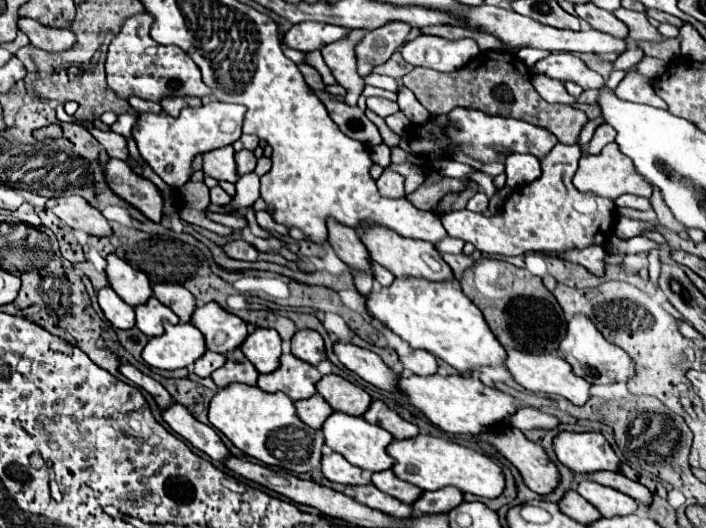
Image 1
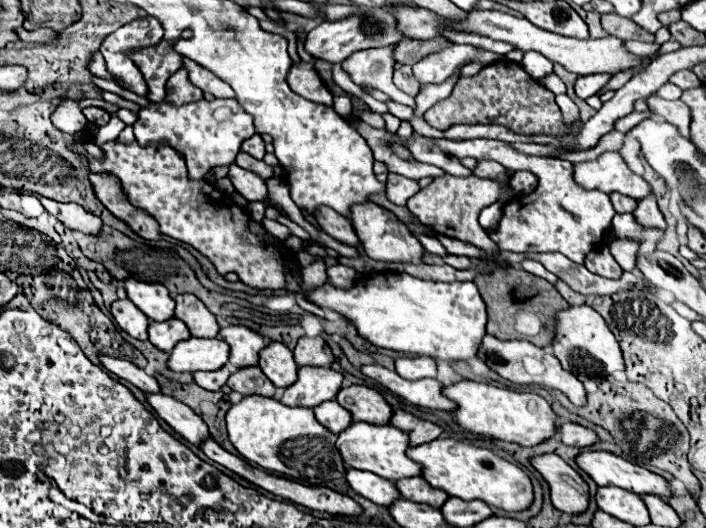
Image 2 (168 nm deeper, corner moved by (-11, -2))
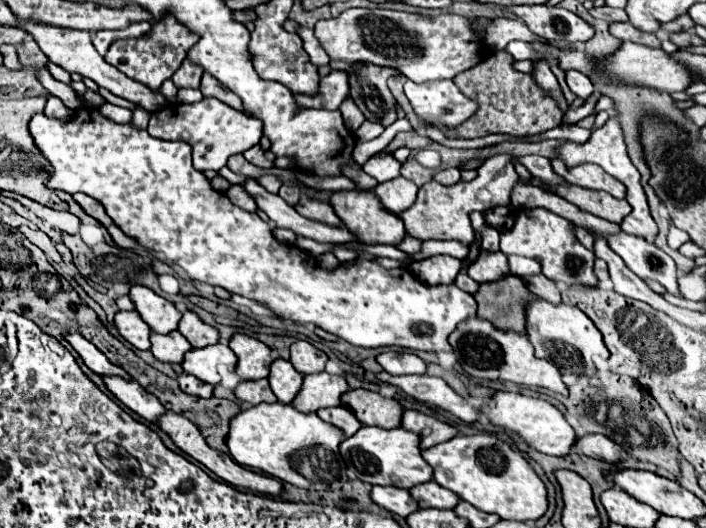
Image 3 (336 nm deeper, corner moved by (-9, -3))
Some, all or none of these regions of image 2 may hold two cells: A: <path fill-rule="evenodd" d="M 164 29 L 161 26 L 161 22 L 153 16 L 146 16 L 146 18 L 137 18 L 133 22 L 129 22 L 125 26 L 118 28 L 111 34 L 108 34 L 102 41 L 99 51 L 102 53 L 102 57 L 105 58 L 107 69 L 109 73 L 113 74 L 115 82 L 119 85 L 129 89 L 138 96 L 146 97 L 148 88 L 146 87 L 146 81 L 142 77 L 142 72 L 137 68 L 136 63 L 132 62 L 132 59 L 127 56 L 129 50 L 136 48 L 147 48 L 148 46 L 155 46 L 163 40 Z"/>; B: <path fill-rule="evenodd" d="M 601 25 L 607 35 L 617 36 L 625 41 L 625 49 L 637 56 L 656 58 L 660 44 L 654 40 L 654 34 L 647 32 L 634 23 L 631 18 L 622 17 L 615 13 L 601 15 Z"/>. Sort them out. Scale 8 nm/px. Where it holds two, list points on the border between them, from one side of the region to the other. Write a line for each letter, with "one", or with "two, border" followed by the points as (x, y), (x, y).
A: one
B: two, border (625, 41), (634, 39), (654, 42)

